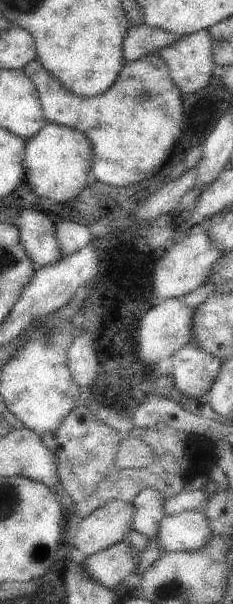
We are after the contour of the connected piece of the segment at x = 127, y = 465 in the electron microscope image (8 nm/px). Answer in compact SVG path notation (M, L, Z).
M132 435L121 441L113 466L117 466L119 470L139 469L147 467L153 460L153 448L139 436Z

